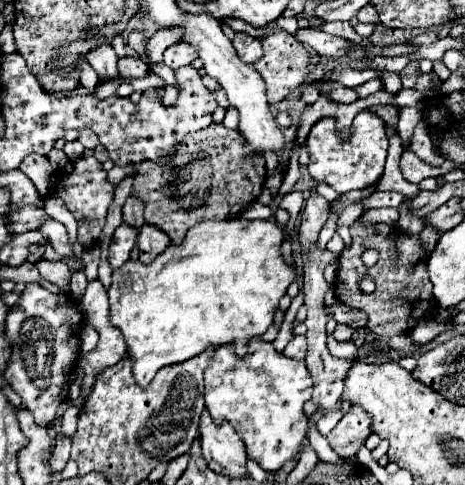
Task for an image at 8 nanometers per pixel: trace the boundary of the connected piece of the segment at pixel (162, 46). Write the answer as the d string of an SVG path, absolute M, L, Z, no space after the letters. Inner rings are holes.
M159 29L159 31L155 31L147 41L149 63L161 63L163 51L173 43L179 43L179 29Z

